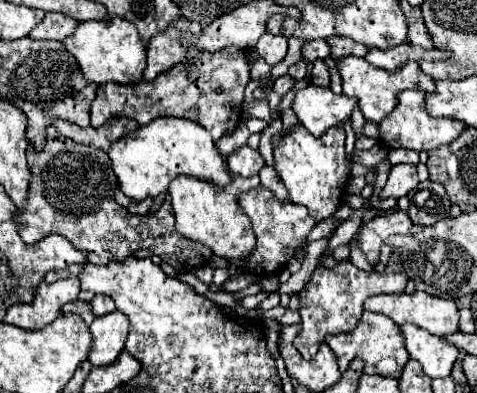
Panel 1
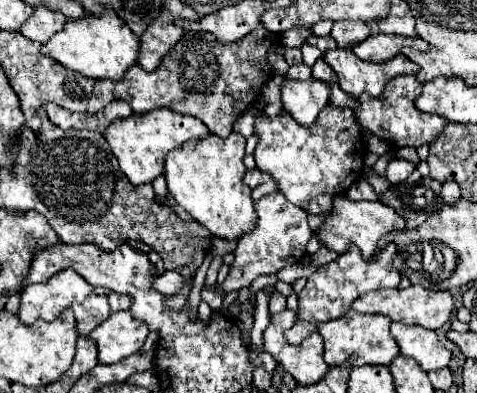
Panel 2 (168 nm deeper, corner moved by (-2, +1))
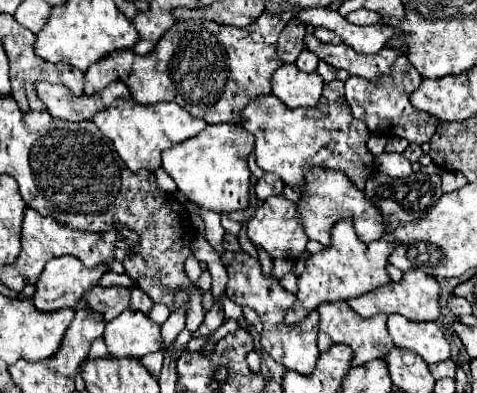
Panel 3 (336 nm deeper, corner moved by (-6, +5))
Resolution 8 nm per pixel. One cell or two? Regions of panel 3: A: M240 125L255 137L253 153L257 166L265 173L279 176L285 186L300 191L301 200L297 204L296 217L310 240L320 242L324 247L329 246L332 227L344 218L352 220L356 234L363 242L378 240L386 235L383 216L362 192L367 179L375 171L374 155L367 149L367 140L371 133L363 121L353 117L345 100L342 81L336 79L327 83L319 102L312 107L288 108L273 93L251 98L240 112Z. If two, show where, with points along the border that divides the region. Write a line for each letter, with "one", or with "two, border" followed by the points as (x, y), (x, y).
A: two, border (300, 191), (305, 184), (304, 175), (314, 166), (340, 170), (361, 191)

